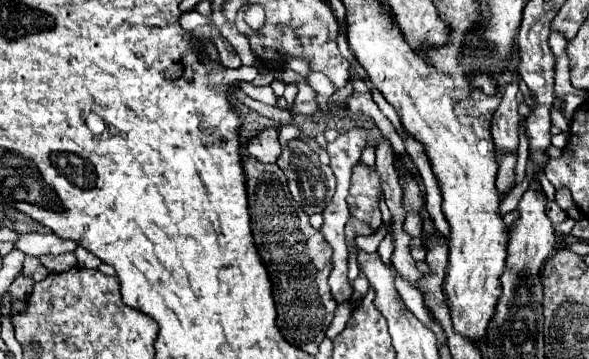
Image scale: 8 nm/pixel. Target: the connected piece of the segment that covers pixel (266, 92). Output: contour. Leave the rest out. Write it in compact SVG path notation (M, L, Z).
M241 82L239 87L246 95L257 101L270 106L277 105L278 97L276 97L271 86L254 86L248 82Z

